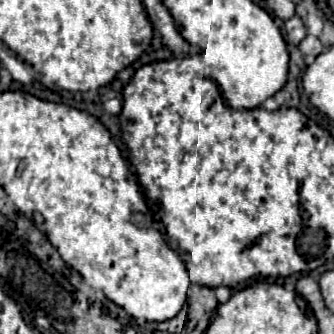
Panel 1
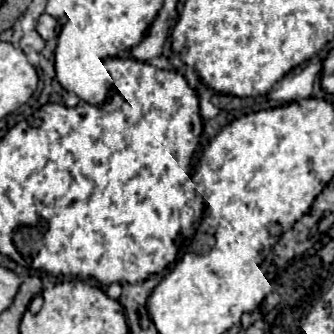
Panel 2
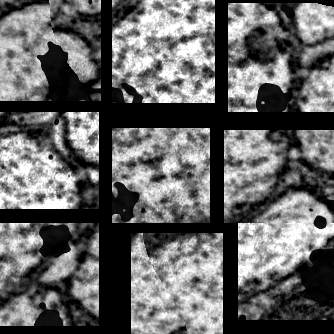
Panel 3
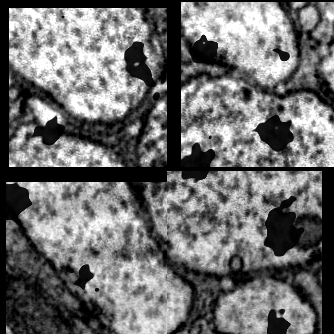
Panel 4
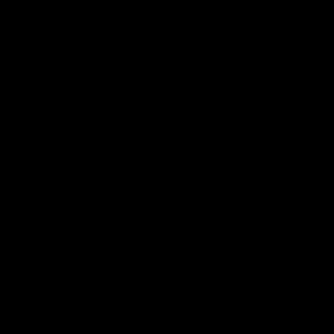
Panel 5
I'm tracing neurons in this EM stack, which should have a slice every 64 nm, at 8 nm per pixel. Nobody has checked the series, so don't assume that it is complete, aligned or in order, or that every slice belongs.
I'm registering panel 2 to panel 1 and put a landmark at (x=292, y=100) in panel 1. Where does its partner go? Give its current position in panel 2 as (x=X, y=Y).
(x=49, y=97)

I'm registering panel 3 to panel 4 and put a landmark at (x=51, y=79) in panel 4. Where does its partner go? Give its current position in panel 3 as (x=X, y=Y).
(x=34, y=250)

